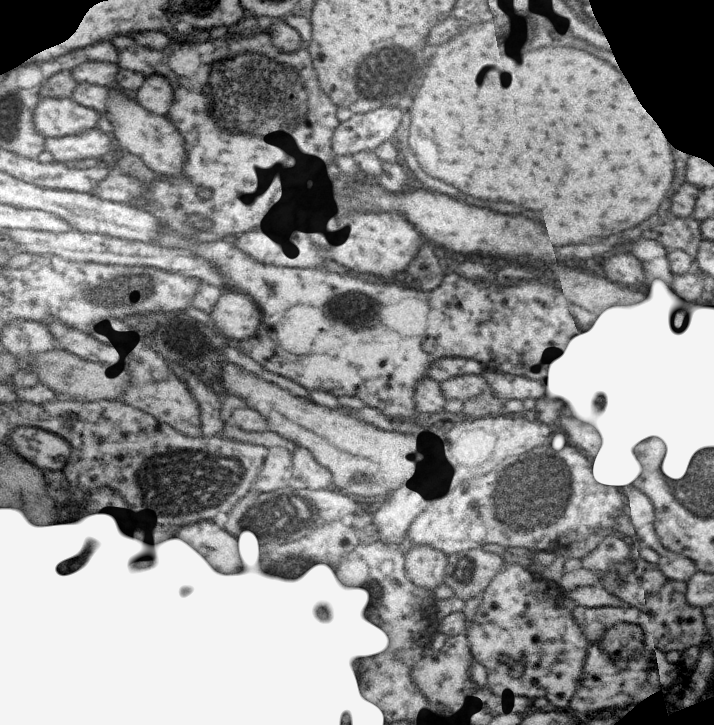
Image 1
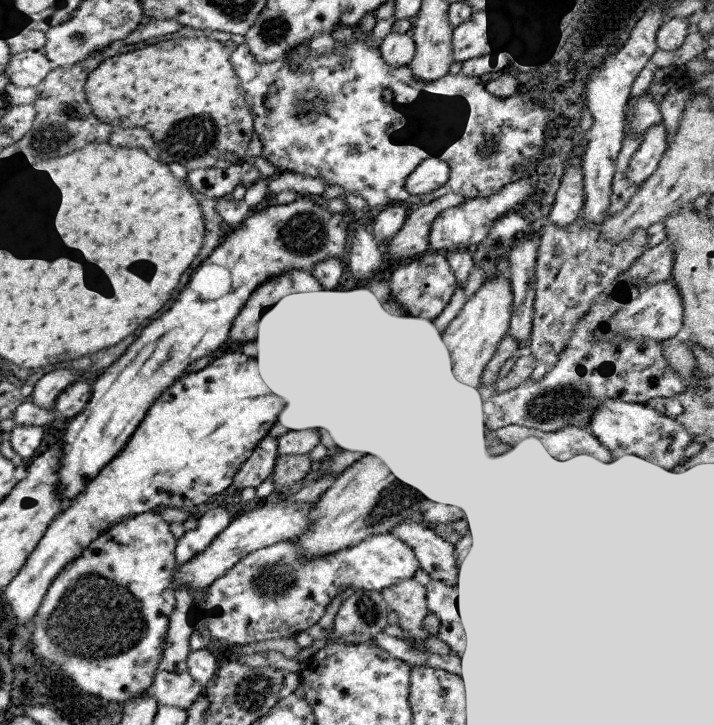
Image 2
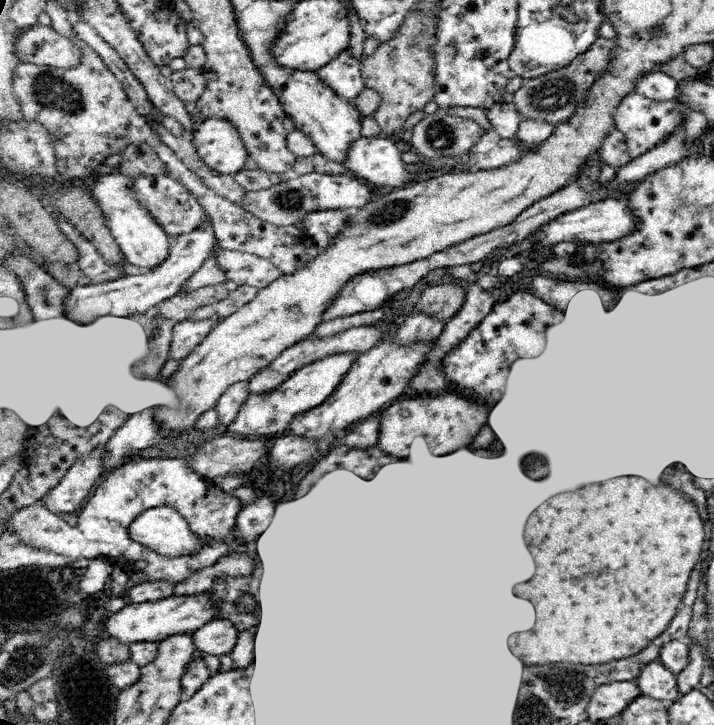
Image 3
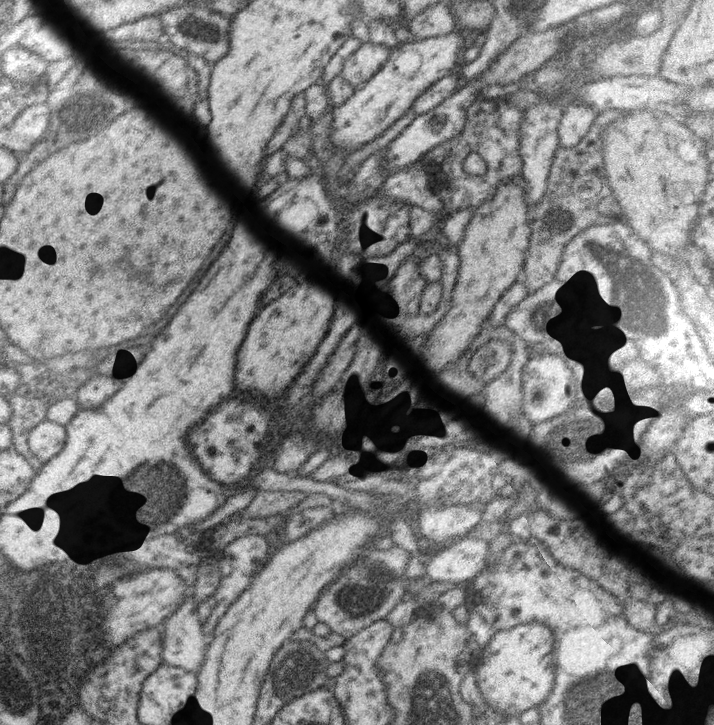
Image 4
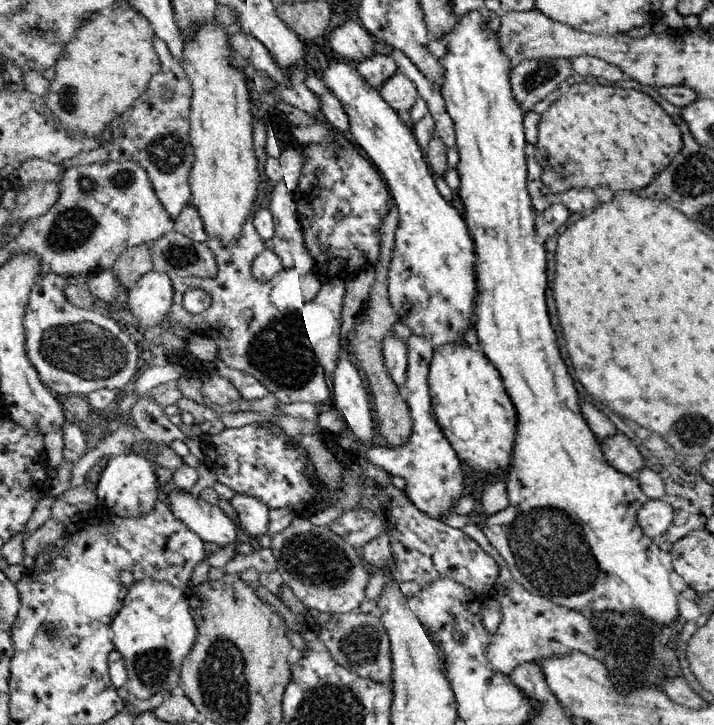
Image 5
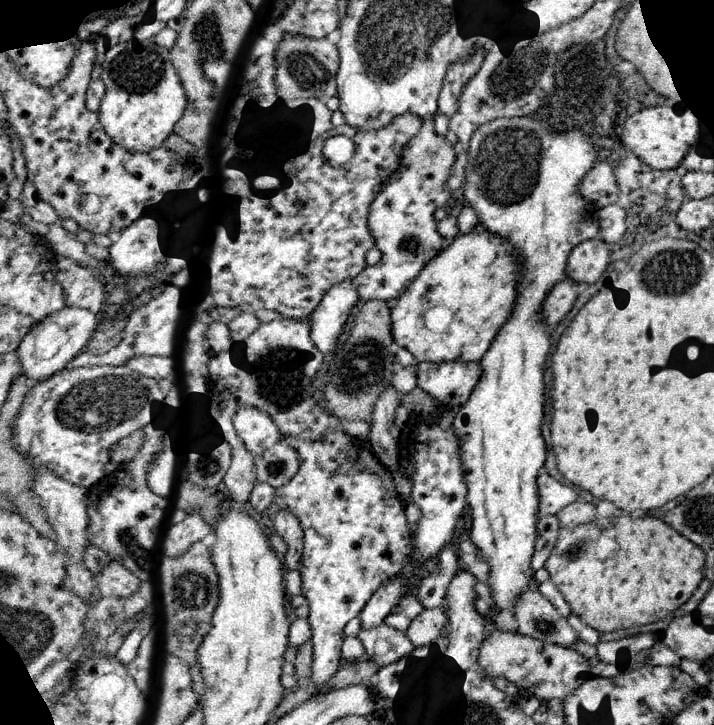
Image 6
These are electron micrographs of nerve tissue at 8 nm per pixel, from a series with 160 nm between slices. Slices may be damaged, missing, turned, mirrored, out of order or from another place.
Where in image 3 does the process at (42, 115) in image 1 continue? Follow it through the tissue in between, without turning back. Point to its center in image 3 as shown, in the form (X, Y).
(154, 621)

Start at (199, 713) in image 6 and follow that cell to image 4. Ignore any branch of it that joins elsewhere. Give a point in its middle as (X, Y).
(576, 120)

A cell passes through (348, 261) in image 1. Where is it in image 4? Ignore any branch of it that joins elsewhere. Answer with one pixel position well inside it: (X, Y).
(281, 340)

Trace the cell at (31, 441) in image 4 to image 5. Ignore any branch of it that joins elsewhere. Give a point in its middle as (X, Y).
(656, 516)

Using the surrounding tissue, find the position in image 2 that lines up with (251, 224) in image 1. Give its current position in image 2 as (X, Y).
(382, 206)

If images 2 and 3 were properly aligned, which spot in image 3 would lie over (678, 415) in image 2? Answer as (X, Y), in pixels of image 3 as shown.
(73, 204)

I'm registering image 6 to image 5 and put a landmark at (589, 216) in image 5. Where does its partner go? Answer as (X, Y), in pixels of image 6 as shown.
(597, 490)

